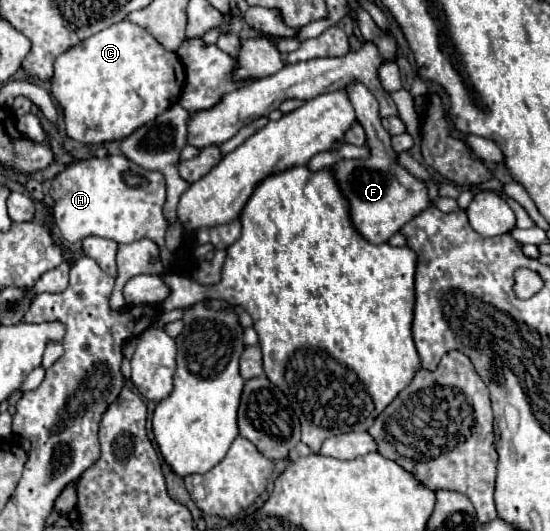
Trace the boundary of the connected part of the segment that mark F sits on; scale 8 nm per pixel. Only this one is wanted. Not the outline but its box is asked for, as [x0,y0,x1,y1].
[334,83,430,243]

